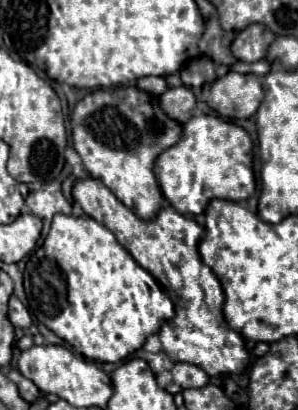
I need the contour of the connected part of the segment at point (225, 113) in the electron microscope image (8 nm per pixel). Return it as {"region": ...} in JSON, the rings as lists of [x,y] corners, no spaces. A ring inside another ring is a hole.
{"region":[[[229,71],[211,87],[209,107],[227,119],[249,119],[263,101],[263,89],[257,75]]]}

